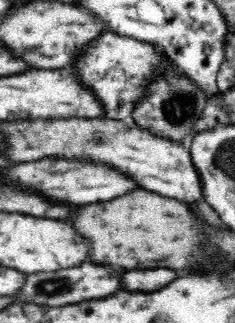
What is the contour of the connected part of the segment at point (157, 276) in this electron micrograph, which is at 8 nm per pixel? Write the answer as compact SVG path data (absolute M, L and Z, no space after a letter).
M158 268L158 270L132 270L126 274L126 290L130 292L142 292L142 294L150 294L150 292L158 292L162 288L166 288L170 282L174 282L176 278L180 278L178 270L170 270L170 268Z

